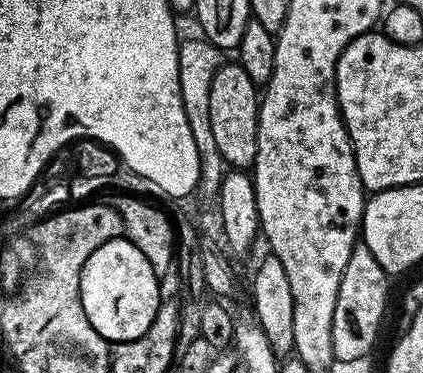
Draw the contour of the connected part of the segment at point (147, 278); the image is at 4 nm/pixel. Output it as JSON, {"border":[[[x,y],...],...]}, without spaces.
{"border":[[[122,236],[107,240],[88,257],[82,270],[81,294],[83,309],[99,336],[110,344],[127,343],[151,328],[159,308],[161,283],[147,256]]]}

